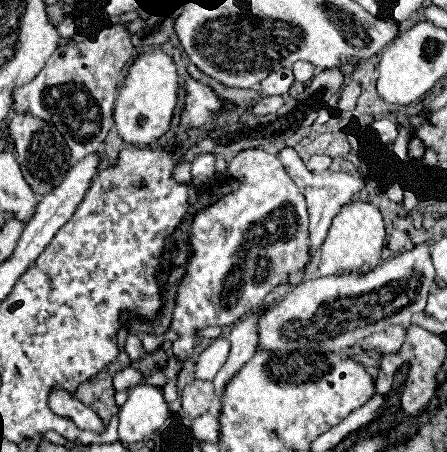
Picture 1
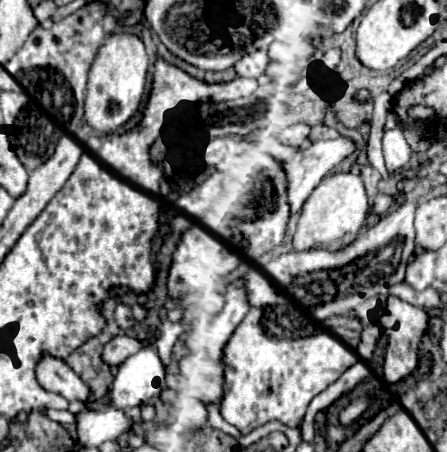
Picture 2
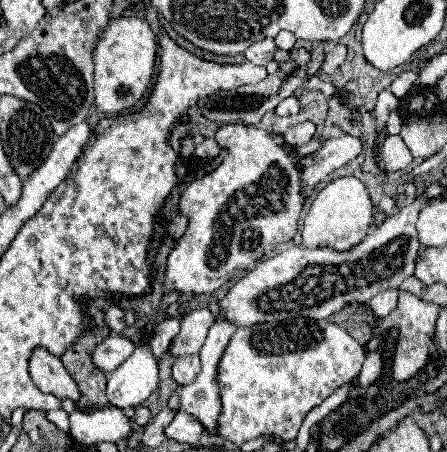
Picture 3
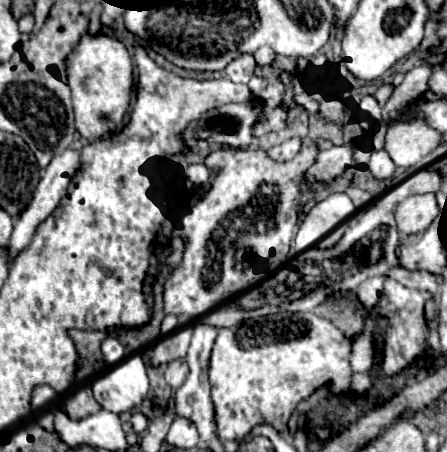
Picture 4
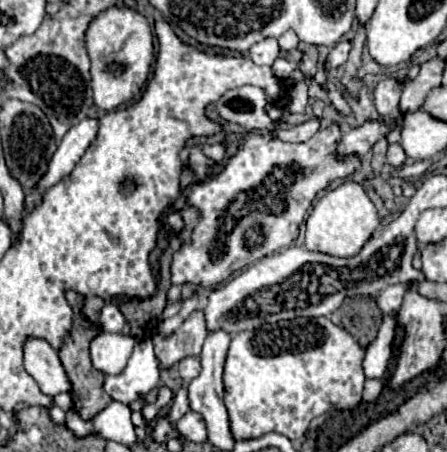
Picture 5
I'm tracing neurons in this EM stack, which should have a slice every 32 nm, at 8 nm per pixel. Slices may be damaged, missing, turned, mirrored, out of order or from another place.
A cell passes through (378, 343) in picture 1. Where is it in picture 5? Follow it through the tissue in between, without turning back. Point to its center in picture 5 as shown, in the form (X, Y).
(390, 299)

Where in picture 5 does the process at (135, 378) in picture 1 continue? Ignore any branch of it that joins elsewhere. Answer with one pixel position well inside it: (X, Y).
(110, 353)

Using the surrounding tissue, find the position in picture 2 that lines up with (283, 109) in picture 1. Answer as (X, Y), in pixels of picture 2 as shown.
(257, 92)

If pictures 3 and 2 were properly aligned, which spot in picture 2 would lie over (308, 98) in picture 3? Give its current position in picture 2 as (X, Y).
(303, 98)

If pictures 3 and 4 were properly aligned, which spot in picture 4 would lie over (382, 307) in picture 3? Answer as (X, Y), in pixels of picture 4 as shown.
(366, 298)

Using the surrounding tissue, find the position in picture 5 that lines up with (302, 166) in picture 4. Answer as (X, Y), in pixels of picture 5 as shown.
(316, 150)

